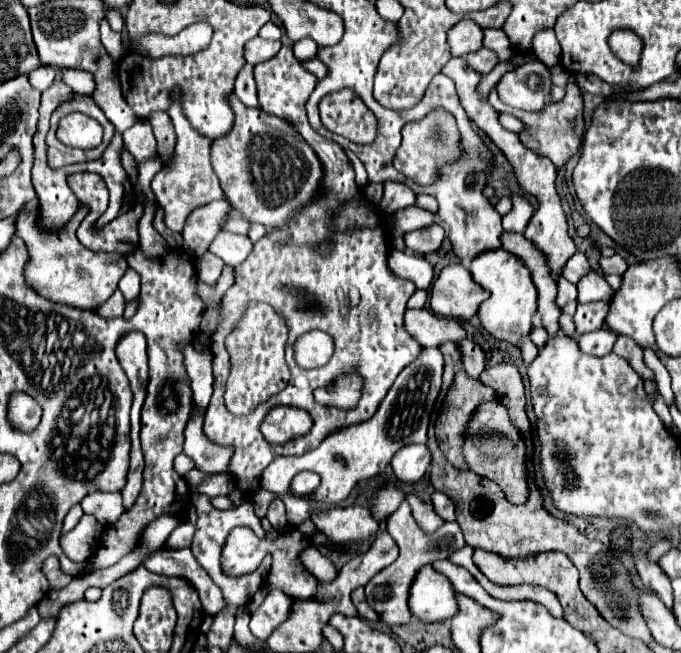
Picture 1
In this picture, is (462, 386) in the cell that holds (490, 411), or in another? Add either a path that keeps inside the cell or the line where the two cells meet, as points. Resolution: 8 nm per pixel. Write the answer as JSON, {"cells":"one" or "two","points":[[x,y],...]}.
{"cells":"two","points":[[469,469],[463,455],[463,443],[470,420],[474,412],[484,402],[497,401]]}

